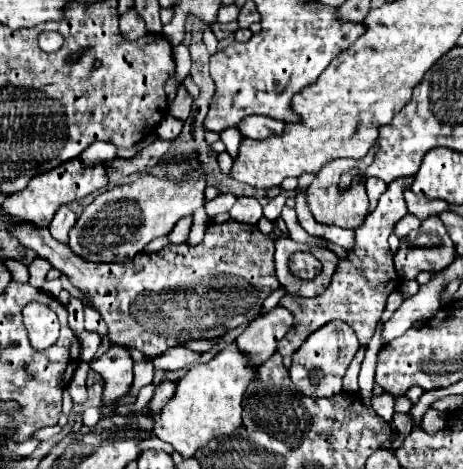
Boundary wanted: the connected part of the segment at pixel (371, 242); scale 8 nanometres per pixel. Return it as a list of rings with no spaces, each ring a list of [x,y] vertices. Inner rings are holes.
[[[398,178],[398,182],[392,182],[388,186],[388,190],[380,196],[374,212],[370,216],[366,216],[364,224],[358,230],[354,230],[356,232],[356,246],[350,250],[350,256],[346,260],[340,260],[338,272],[334,274],[330,286],[326,288],[326,292],[322,296],[298,300],[298,298],[286,294],[280,300],[282,306],[286,306],[288,310],[294,312],[296,326],[278,344],[278,354],[292,356],[294,350],[298,350],[298,346],[302,346],[302,342],[314,330],[322,328],[330,320],[348,322],[354,328],[360,344],[370,342],[370,338],[376,330],[376,324],[384,312],[388,294],[400,286],[400,278],[394,268],[392,252],[388,248],[388,236],[392,234],[392,226],[408,212],[406,202],[402,198],[402,190],[406,190],[406,186],[412,186],[412,182],[414,182],[414,178]],[[348,268],[352,268],[356,272],[348,272]]]

